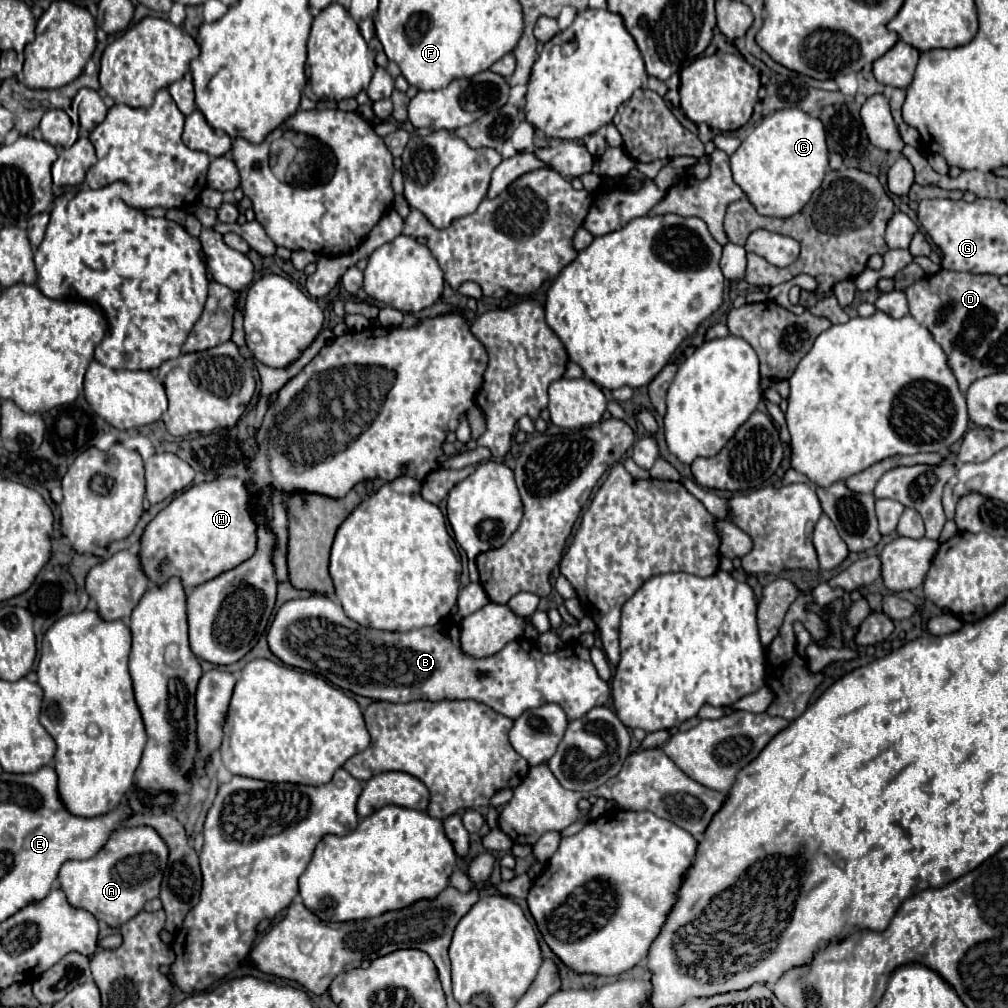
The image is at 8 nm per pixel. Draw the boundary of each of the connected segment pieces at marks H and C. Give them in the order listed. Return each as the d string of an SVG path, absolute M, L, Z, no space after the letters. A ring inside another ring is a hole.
M239 478L195 484L175 496L143 530L139 548L143 574L157 586L177 576L185 588L195 588L251 558L257 542L257 526L253 514L247 510L247 502L247 486Z
M775 110L765 116L731 156L735 184L761 216L789 218L797 214L821 186L827 170L825 128L803 110Z

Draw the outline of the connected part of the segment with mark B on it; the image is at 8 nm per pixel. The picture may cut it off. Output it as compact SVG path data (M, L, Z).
M313 594L309 598L285 602L267 634L271 652L287 666L311 672L319 678L325 678L333 686L385 702L411 702L411 700L475 700L487 704L497 714L503 714L511 720L519 718L525 710L537 708L545 702L559 704L567 718L581 718L595 706L603 706L609 698L609 684L597 674L589 650L579 644L569 644L569 654L553 652L541 654L537 646L527 638L517 638L509 642L503 650L487 658L469 658L457 650L457 624L453 620L439 622L435 626L411 630L411 632L383 632L373 628L363 628L351 618L345 616L341 604L329 600L323 594Z

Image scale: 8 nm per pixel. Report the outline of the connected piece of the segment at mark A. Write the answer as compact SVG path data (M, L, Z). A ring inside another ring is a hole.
M119 828L93 858L67 860L59 870L59 888L73 908L91 912L99 922L111 928L121 928L143 910L147 900L159 896L167 854L165 842L153 828Z

